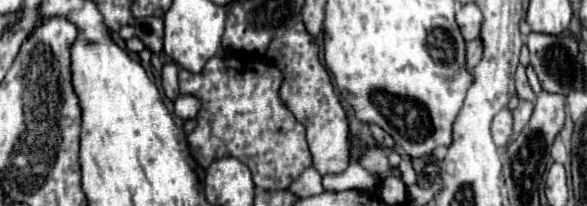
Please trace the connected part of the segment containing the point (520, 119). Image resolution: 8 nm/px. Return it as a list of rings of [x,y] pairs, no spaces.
[[[519,100],[519,106],[513,110],[513,130],[515,130],[515,136],[529,122],[531,114],[533,114],[533,104],[531,102],[525,102],[525,100]]]

